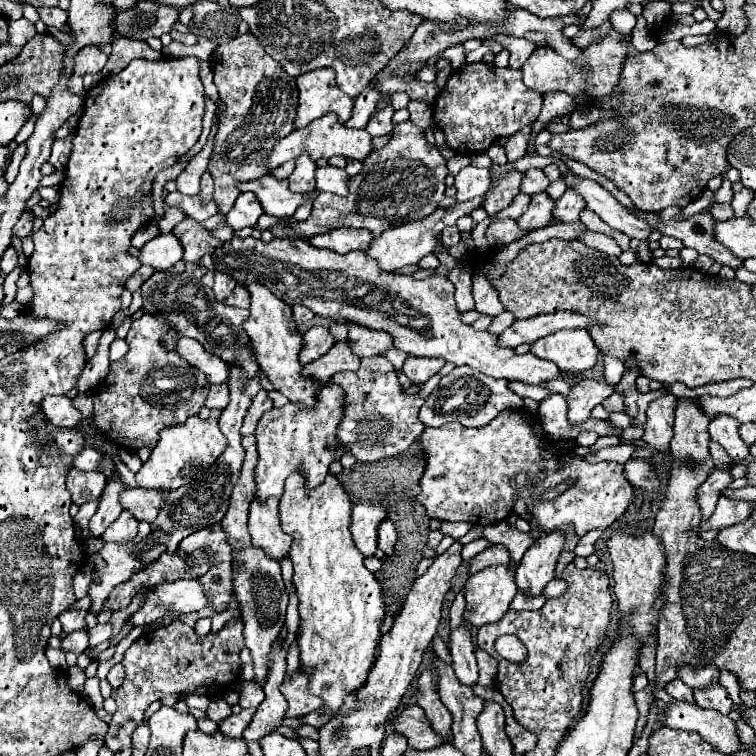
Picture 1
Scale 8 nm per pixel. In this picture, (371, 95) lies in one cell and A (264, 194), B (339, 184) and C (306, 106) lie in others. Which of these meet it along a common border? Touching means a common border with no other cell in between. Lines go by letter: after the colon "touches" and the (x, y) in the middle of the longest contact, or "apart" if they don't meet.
A: apart
B: apart
C: touches (351, 111)

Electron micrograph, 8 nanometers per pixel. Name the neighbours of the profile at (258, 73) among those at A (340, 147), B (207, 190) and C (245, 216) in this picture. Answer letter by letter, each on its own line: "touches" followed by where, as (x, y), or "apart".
A: touches (274, 147)
B: touches (213, 182)
C: touches (233, 204)

